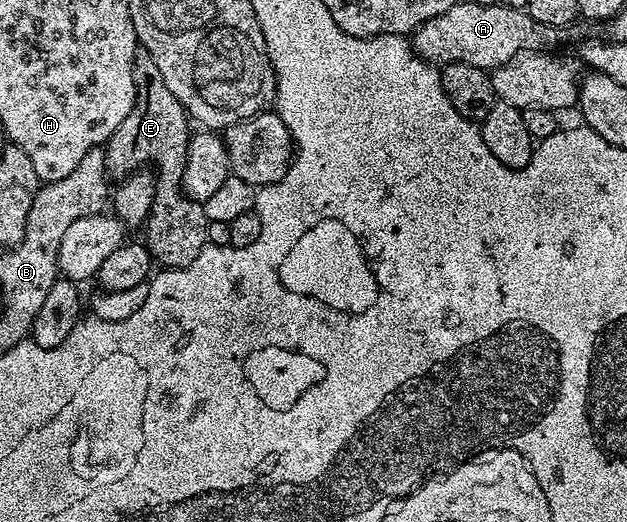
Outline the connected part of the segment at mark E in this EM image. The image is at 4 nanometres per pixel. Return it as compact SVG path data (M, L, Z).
M140 46L132 64L132 78L135 82L135 106L131 106L131 114L119 122L119 130L115 130L109 143L104 145L105 167L110 177L124 178L142 171L149 163L157 164L157 193L153 198L153 210L149 213L143 240L150 256L158 265L162 264L162 269L184 270L188 264L195 262L195 258L199 258L199 250L205 248L209 224L204 203L189 199L181 186L189 149L191 117L179 98L167 90L155 60Z

